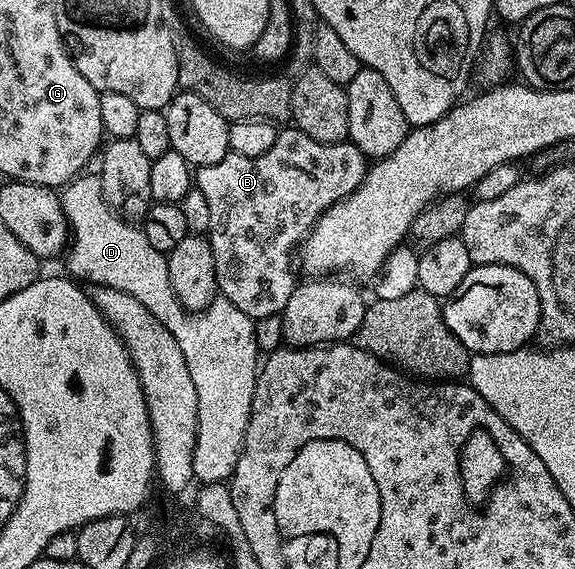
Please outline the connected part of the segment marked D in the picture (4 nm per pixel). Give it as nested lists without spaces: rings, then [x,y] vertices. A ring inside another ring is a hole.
[[[80,175],[61,189],[69,226],[66,272],[88,286],[115,288],[131,295],[172,332],[185,355],[185,364],[197,391],[192,475],[202,484],[226,482],[237,467],[261,364],[259,341],[255,338],[256,322],[221,295],[198,311],[184,309],[169,283],[166,256],[150,245],[138,224],[116,213],[107,204],[99,176],[87,176]]]

